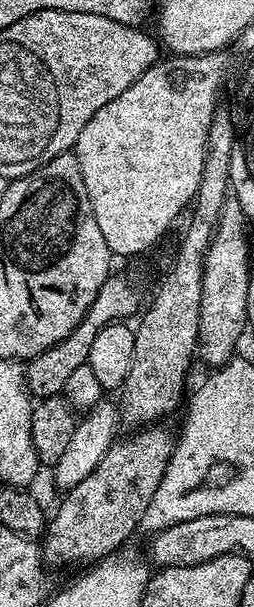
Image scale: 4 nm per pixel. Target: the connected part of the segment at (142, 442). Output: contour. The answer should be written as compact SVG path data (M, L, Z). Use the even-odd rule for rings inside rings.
M148 425L131 433L128 439L120 438L112 442L111 448L101 457L101 465L85 477L76 487L70 488L67 495L59 503L55 515L50 516L47 530L41 539L41 550L48 560L64 559L67 563L94 564L100 559L114 556L119 547L131 534L139 531L139 522L157 493L157 485L161 485L161 477L165 477L165 469L169 465L171 455L175 452L176 436L170 435L163 425Z

